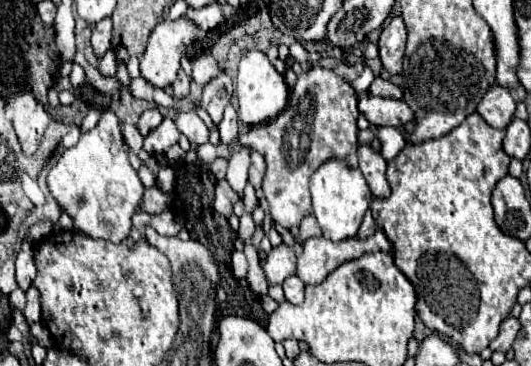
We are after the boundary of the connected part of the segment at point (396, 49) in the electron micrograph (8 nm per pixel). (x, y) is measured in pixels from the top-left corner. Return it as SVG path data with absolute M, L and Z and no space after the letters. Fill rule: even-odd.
M393 17L389 25L383 27L379 37L379 57L383 67L391 75L401 73L403 53L405 53L405 41L407 41L407 29L401 17Z

